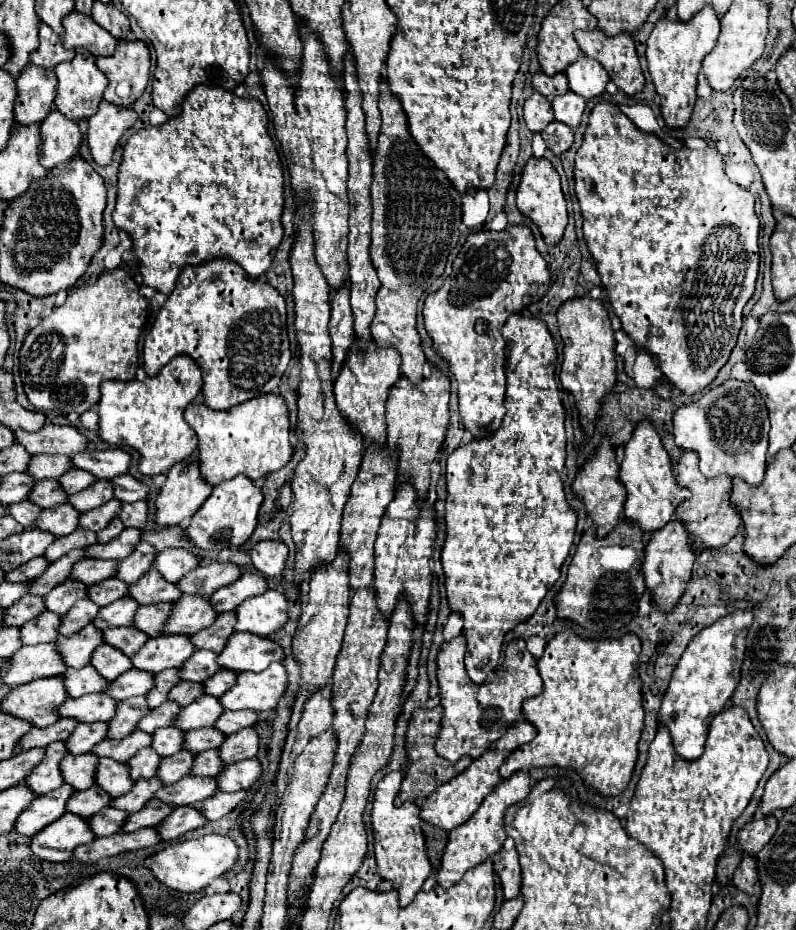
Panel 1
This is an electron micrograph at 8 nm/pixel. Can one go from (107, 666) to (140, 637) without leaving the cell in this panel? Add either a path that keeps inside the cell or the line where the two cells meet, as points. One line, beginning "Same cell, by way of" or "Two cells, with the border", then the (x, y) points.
Two cells, with the border (104, 642), (111, 645), (111, 647), (116, 647), (119, 651), (122, 651), (125, 655), (128, 655), (131, 658)

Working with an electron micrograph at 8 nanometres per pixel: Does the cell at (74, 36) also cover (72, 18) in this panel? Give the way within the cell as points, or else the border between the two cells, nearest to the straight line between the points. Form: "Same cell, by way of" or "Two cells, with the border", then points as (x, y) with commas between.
Same cell, by way of (71, 27)

